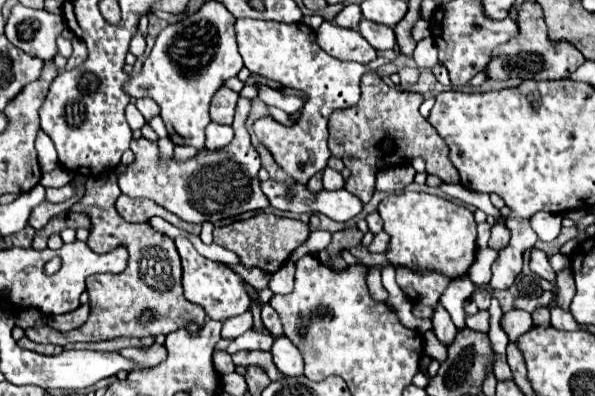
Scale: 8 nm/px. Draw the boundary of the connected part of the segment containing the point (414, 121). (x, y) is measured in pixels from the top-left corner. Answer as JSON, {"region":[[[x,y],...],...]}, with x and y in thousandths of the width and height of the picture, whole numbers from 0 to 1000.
{"region":[[[625,177],[608,192],[605,222],[608,247],[598,273],[558,283],[551,313],[555,384],[578,399],[578,414],[588,429],[588,449],[578,470],[585,485],[598,490],[608,510],[618,510],[629,490],[635,429],[689,414],[696,399],[709,399],[716,409],[719,439],[733,439],[746,460],[770,460],[770,429],[753,404],[753,369],[703,278],[713,258],[706,232],[672,232],[642,207]]]}

